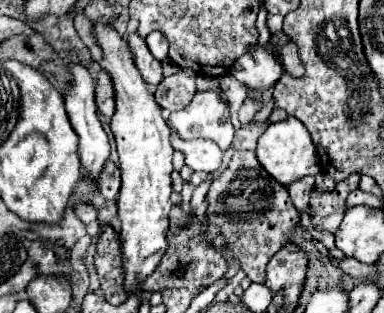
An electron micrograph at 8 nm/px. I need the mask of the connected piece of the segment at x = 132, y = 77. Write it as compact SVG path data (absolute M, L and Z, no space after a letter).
M96 22L92 32L96 38L96 44L102 48L102 60L98 60L98 64L110 74L112 86L114 86L114 98L116 98L116 110L114 110L114 116L110 118L110 130L116 140L120 170L122 170L122 188L120 188L120 196L118 196L118 218L120 218L120 236L122 236L122 258L124 258L124 270L126 270L124 288L128 294L132 294L132 292L140 292L138 284L146 276L150 276L150 272L154 272L154 268L158 266L158 260L164 256L164 252L168 248L166 232L168 232L168 212L172 208L170 174L174 170L172 168L174 150L170 146L172 132L162 116L162 110L154 102L154 94L150 92L148 84L142 80L142 76L134 64L134 54L130 52L128 40L122 34L118 34L118 30L114 26L102 24L102 22Z

